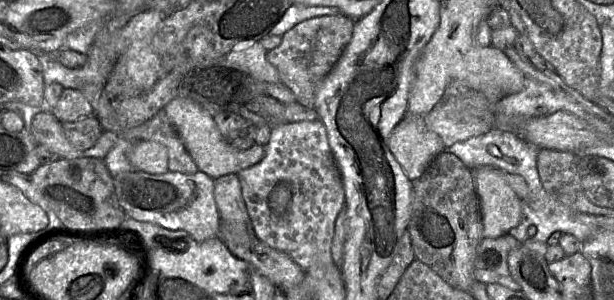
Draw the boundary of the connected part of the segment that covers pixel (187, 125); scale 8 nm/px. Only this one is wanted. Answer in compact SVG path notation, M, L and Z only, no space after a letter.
M175 97L163 108L163 111L176 128L198 169L214 179L227 174L238 174L258 163L265 155L265 147L262 145L256 144L244 150L235 148L221 134L213 114L188 98Z

